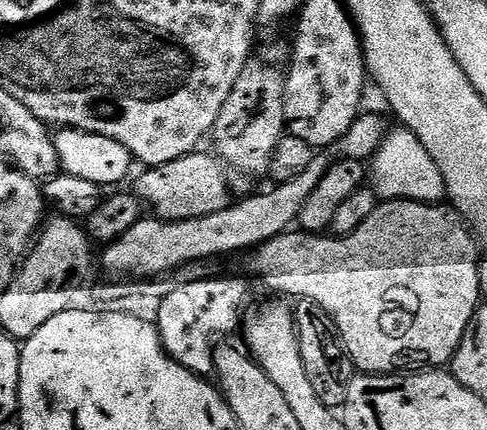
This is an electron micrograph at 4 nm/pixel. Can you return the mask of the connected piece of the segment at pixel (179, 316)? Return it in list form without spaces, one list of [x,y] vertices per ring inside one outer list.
[[[222,277],[196,281],[195,284],[183,285],[175,289],[157,306],[155,326],[161,335],[165,352],[179,365],[191,373],[202,377],[214,374],[213,351],[222,346],[228,335],[238,334],[243,323],[243,316],[254,302],[253,291],[245,279]]]

